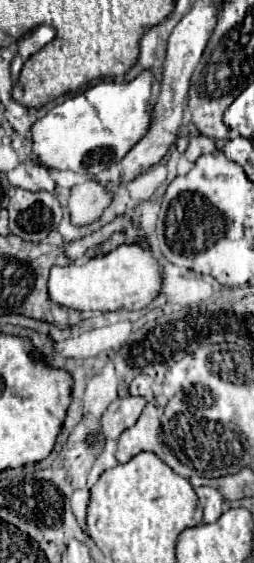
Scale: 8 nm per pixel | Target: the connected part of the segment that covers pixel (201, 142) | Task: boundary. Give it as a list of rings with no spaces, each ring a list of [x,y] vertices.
[[[197,135],[197,137],[191,137],[189,147],[187,147],[187,151],[185,151],[185,157],[187,157],[189,161],[195,161],[199,155],[203,155],[203,153],[213,153],[213,151],[215,151],[215,143],[213,143],[211,139],[203,137],[203,135]]]

